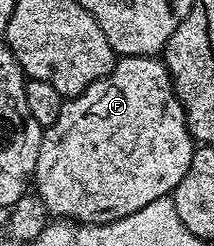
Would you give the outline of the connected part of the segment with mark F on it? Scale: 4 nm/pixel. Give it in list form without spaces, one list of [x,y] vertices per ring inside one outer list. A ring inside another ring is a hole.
[[[158,56],[119,57],[108,76],[88,84],[82,94],[63,101],[56,124],[43,129],[32,186],[55,219],[88,226],[108,224],[124,220],[124,216],[132,216],[140,208],[148,208],[152,200],[173,195],[176,184],[188,172],[188,164],[192,164],[195,149],[186,113],[176,96],[165,61]]]

